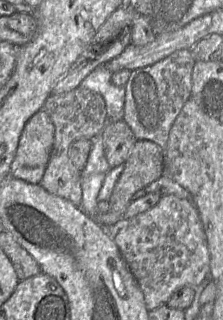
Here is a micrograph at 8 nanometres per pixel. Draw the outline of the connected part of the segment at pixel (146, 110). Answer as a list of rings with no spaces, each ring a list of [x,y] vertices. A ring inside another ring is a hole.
[[[191,49],[176,51],[163,60],[131,71],[125,88],[123,119],[137,140],[149,140],[166,148],[173,122],[191,97],[195,60]]]

